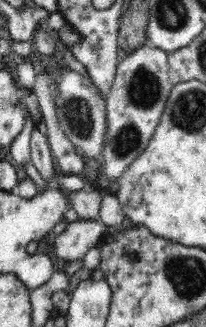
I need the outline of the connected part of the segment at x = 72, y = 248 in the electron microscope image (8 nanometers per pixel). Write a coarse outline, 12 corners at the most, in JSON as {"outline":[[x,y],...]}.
{"outline":[[75,221],[54,241],[54,259],[82,259],[111,233],[102,222]]}

